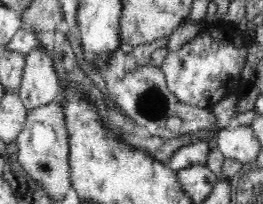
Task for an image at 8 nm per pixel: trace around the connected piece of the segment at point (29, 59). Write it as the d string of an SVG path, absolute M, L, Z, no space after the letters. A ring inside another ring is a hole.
M40 42L25 56L25 65L18 90L27 110L40 108L60 97L60 80L54 67L54 52Z

